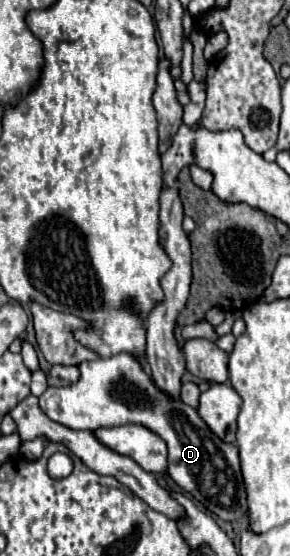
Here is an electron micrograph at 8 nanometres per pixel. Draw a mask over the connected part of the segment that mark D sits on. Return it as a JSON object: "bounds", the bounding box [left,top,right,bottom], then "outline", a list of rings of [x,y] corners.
{"bounds":[39,354,247,520],"outline":[[[129,354],[83,362],[79,370],[81,378],[77,384],[65,388],[47,388],[39,396],[39,406],[47,418],[71,430],[89,432],[103,426],[143,424],[167,442],[167,472],[185,492],[189,492],[209,512],[223,520],[247,518],[247,492],[241,480],[237,448],[229,442],[223,442],[213,432],[209,434],[209,426],[201,420],[195,408],[163,394],[143,372],[141,364]]]}

